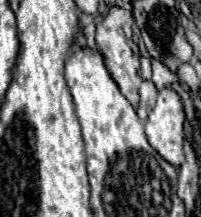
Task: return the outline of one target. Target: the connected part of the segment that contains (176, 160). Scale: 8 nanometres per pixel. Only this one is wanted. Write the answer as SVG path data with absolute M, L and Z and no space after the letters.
M161 89L153 111L145 123L145 135L151 147L173 167L181 167L183 155L183 123L185 113L181 99L171 89Z

